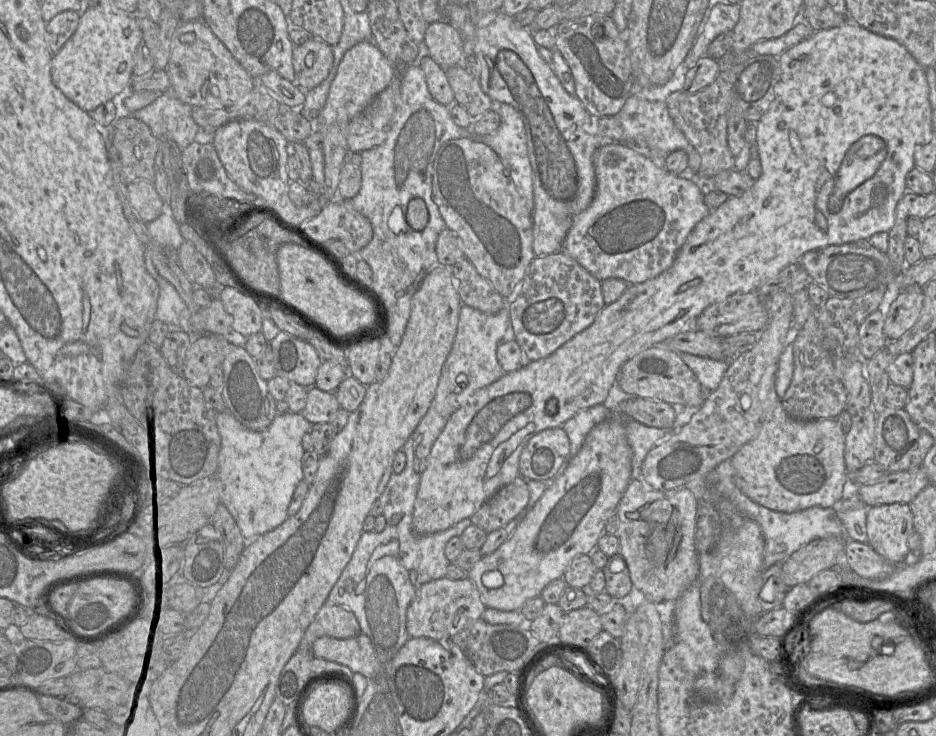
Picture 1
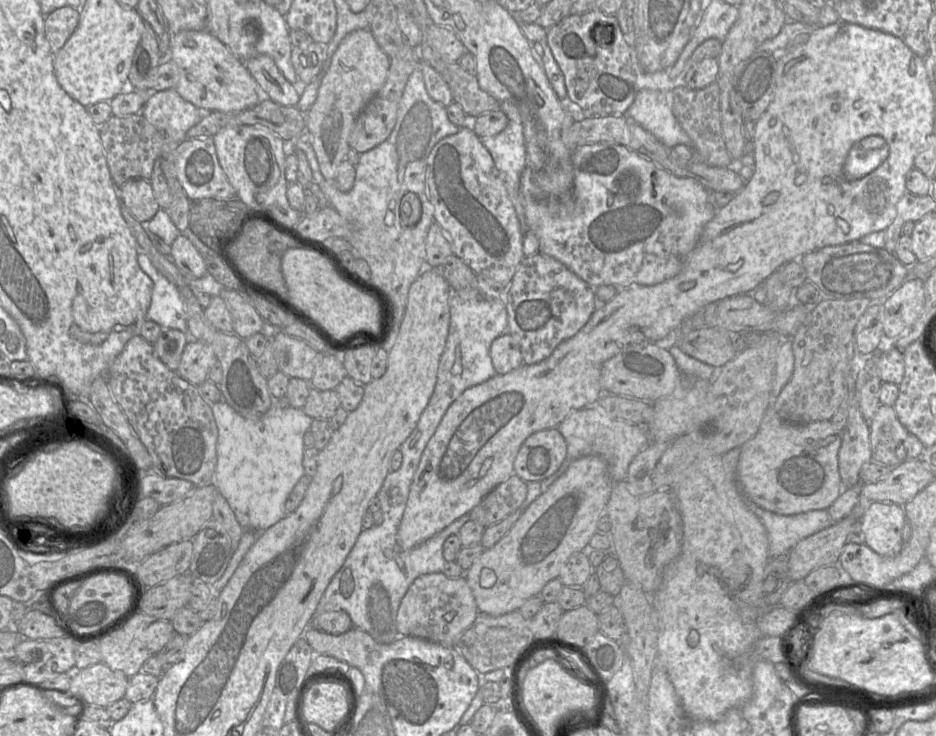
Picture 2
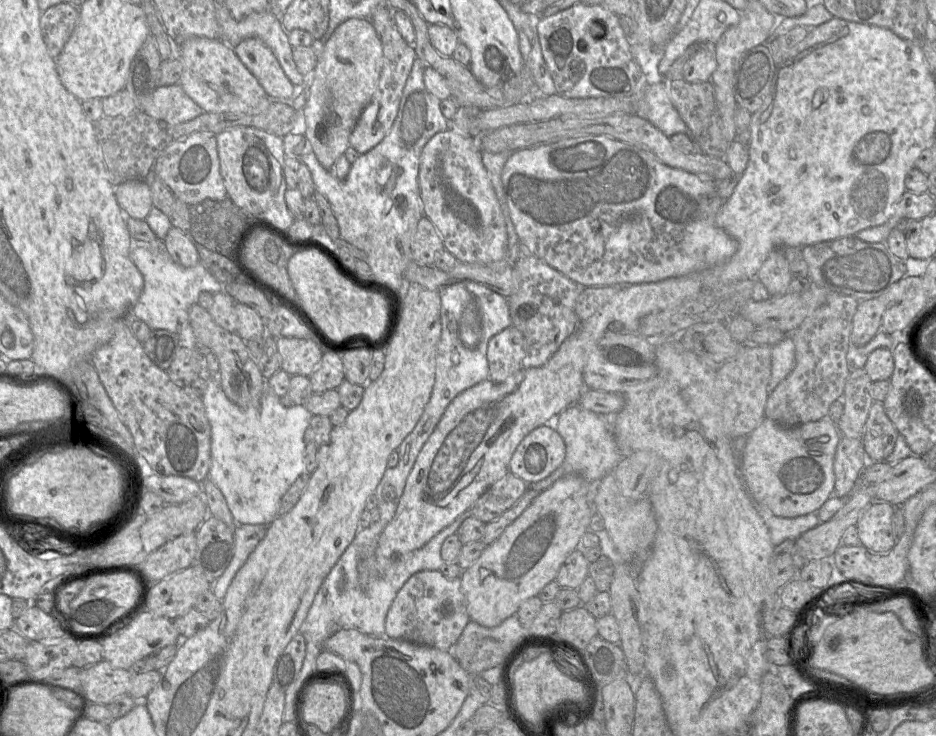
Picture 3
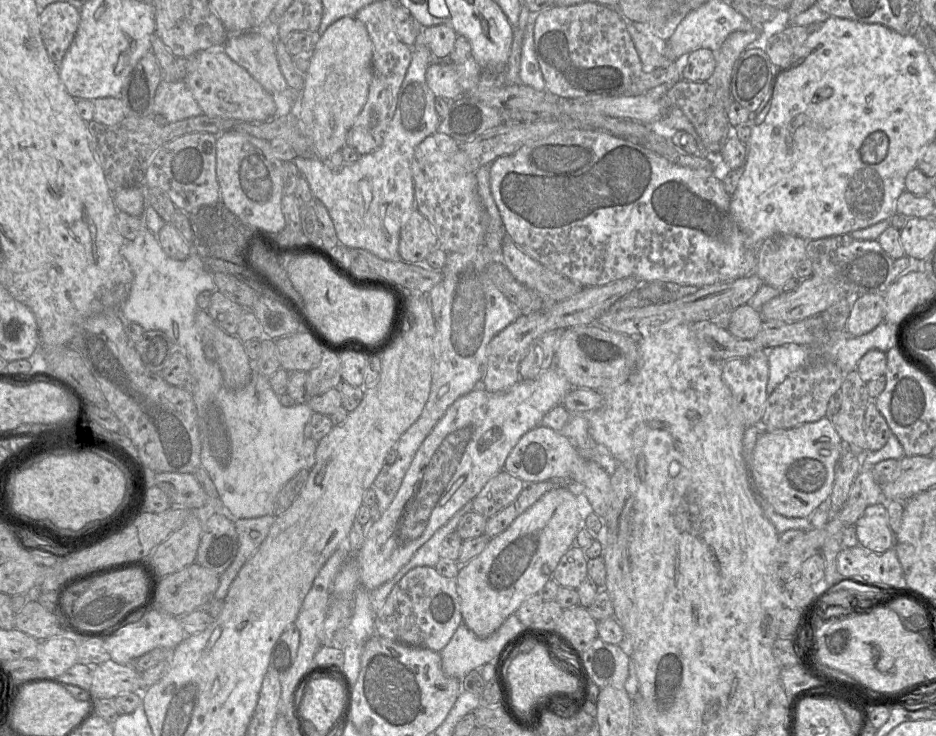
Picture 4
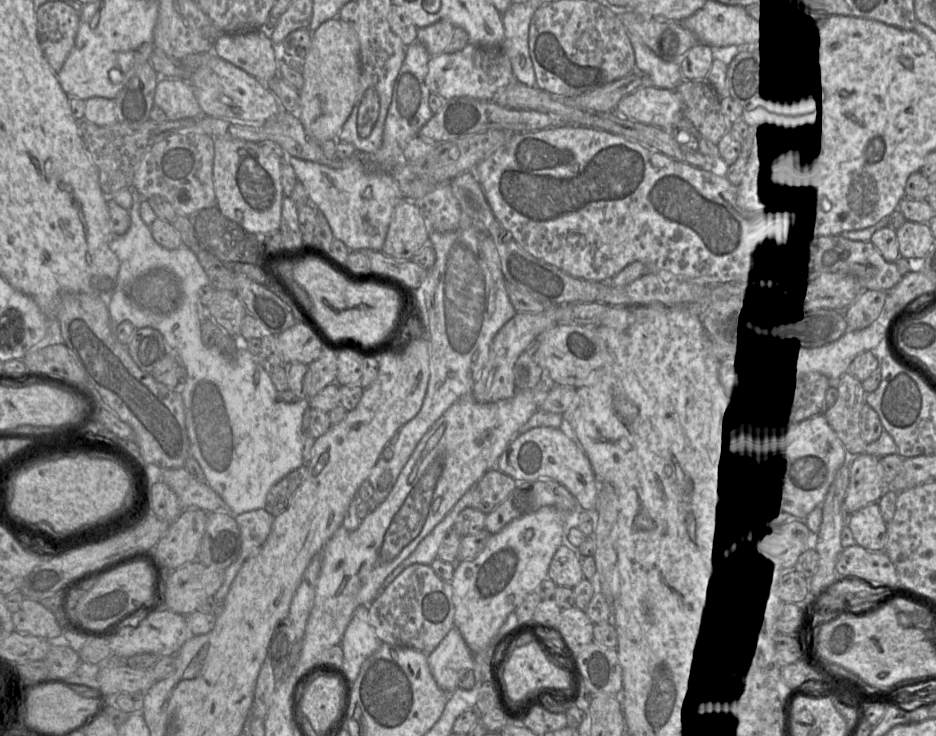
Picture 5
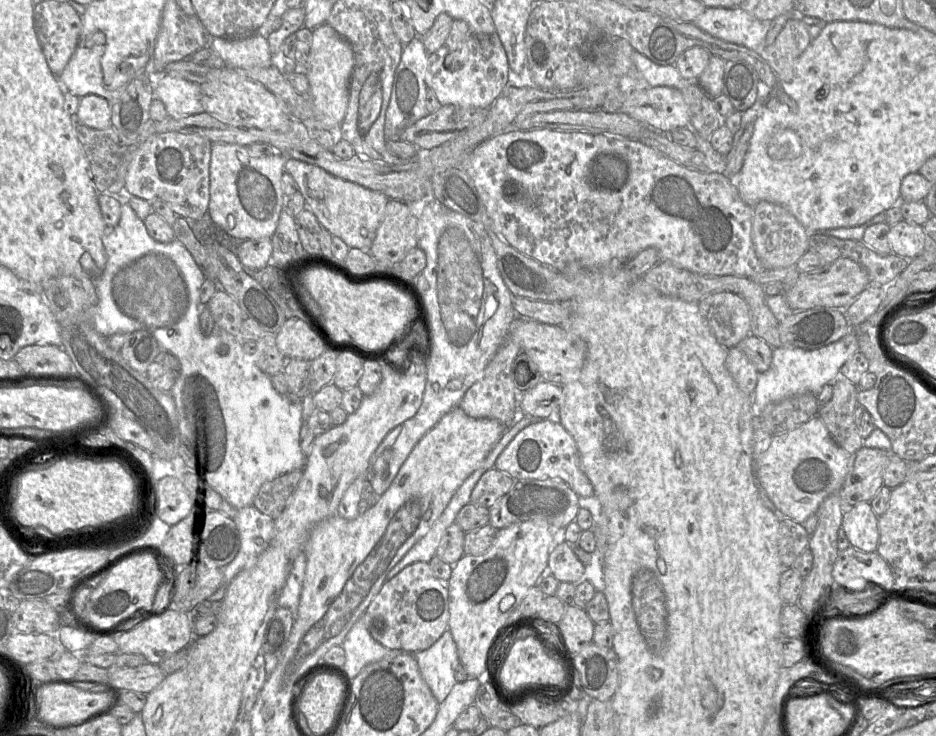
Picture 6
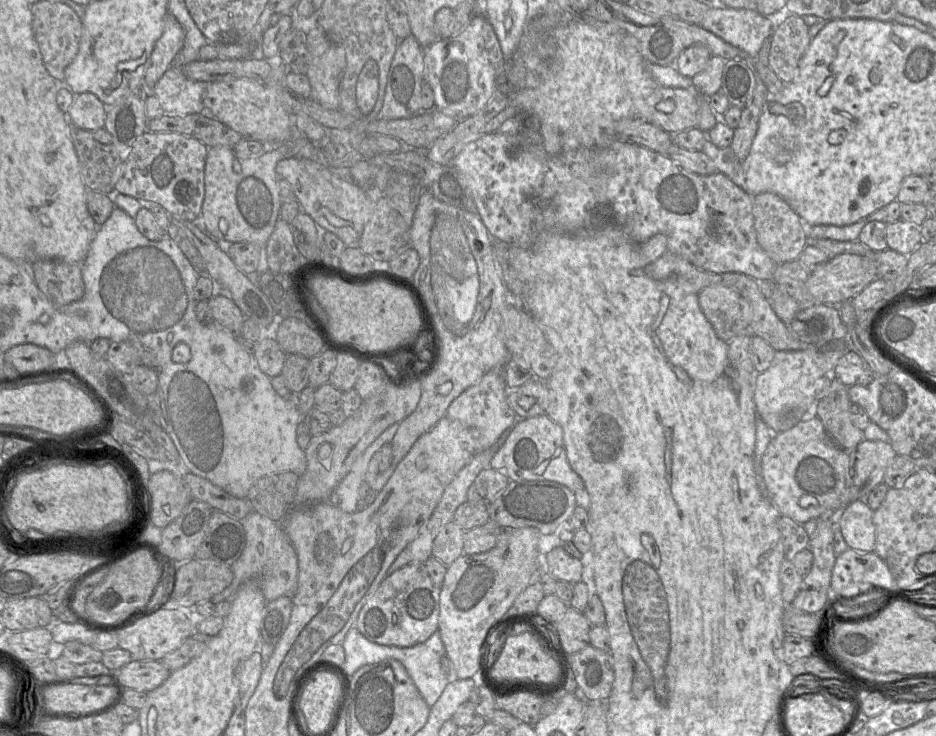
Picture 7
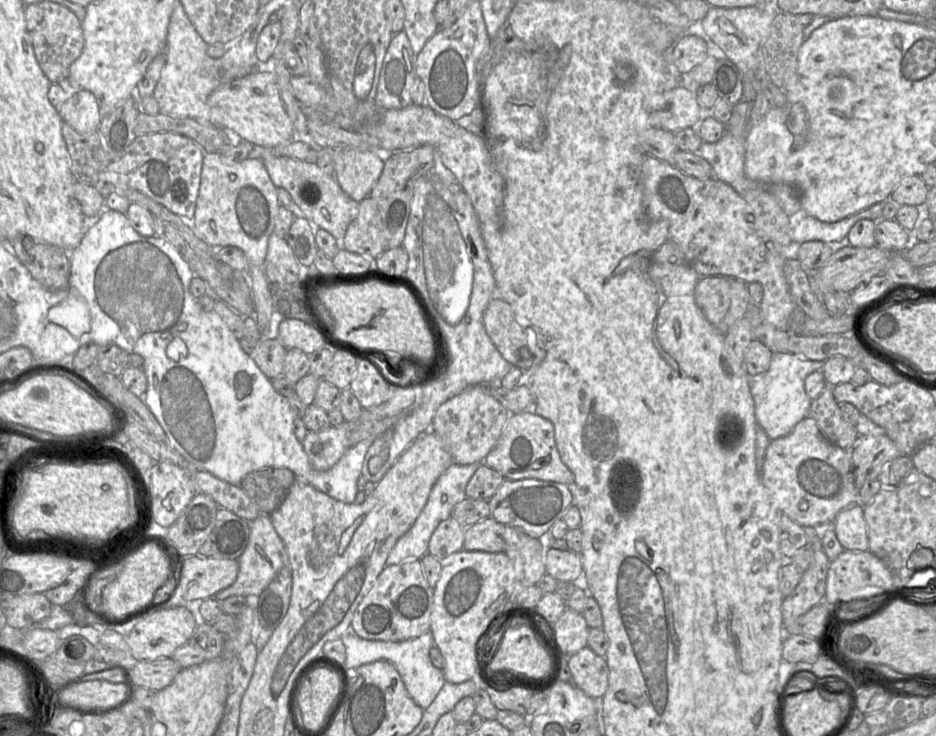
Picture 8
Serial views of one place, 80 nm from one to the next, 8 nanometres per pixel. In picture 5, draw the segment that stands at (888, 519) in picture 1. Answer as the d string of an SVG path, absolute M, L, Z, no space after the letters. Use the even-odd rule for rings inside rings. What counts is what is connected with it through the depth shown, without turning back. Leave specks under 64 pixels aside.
M877 503L869 504L849 515L846 526L851 529L857 545L871 551L885 551L887 522Z

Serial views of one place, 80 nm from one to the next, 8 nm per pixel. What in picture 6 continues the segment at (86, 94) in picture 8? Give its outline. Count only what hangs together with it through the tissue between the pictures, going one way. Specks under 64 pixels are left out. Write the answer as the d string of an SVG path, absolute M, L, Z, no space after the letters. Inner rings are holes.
M89 94L80 98L75 120L93 129L111 127L111 104L103 97Z

